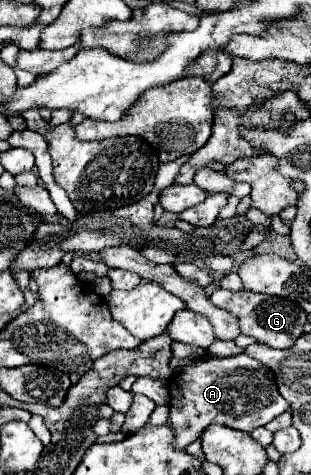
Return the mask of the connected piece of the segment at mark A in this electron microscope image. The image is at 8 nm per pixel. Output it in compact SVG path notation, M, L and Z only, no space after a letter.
M246 353L224 359L198 359L182 373L170 377L170 395L168 425L176 433L176 449L186 449L188 443L214 423L250 433L290 409L288 401L278 393L274 373Z

